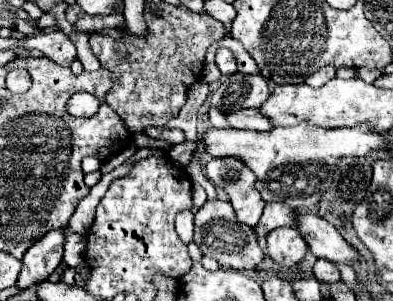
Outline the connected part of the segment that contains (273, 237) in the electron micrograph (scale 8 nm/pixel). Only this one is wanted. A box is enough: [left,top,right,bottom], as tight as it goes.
[268,228,308,268]

